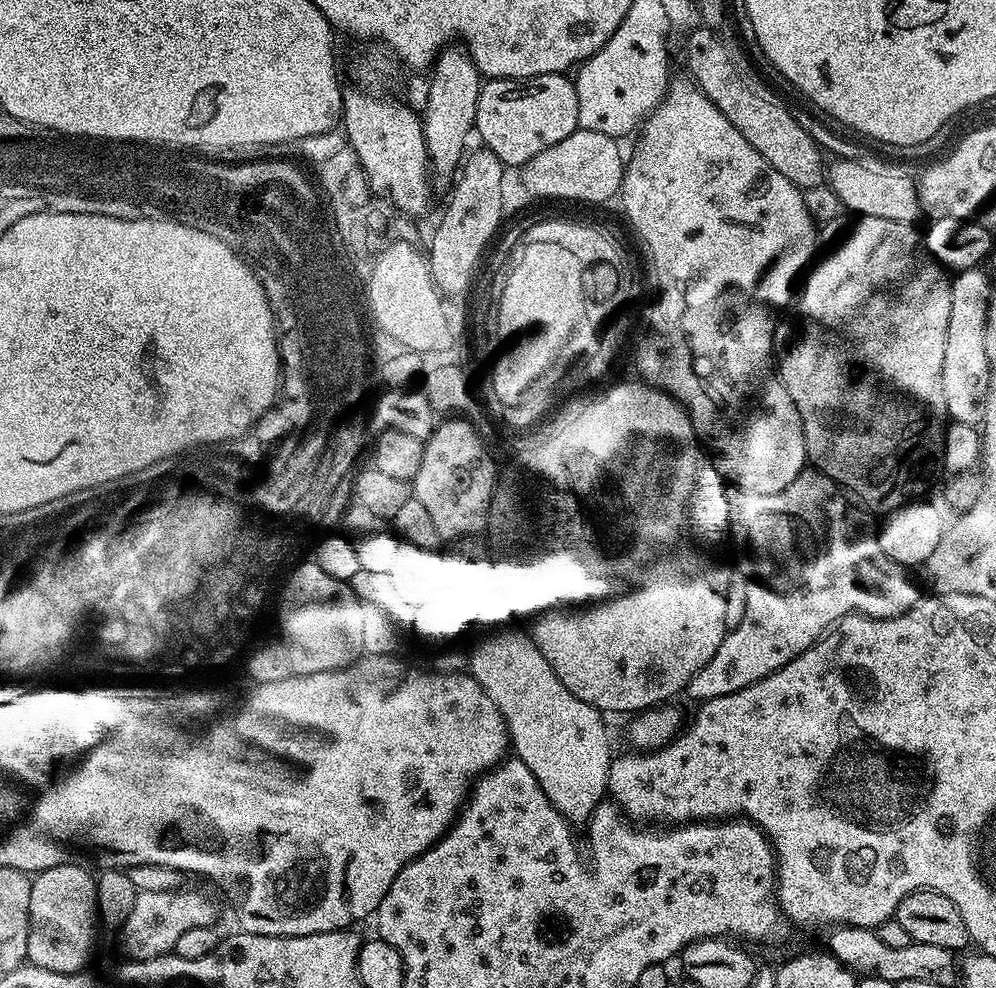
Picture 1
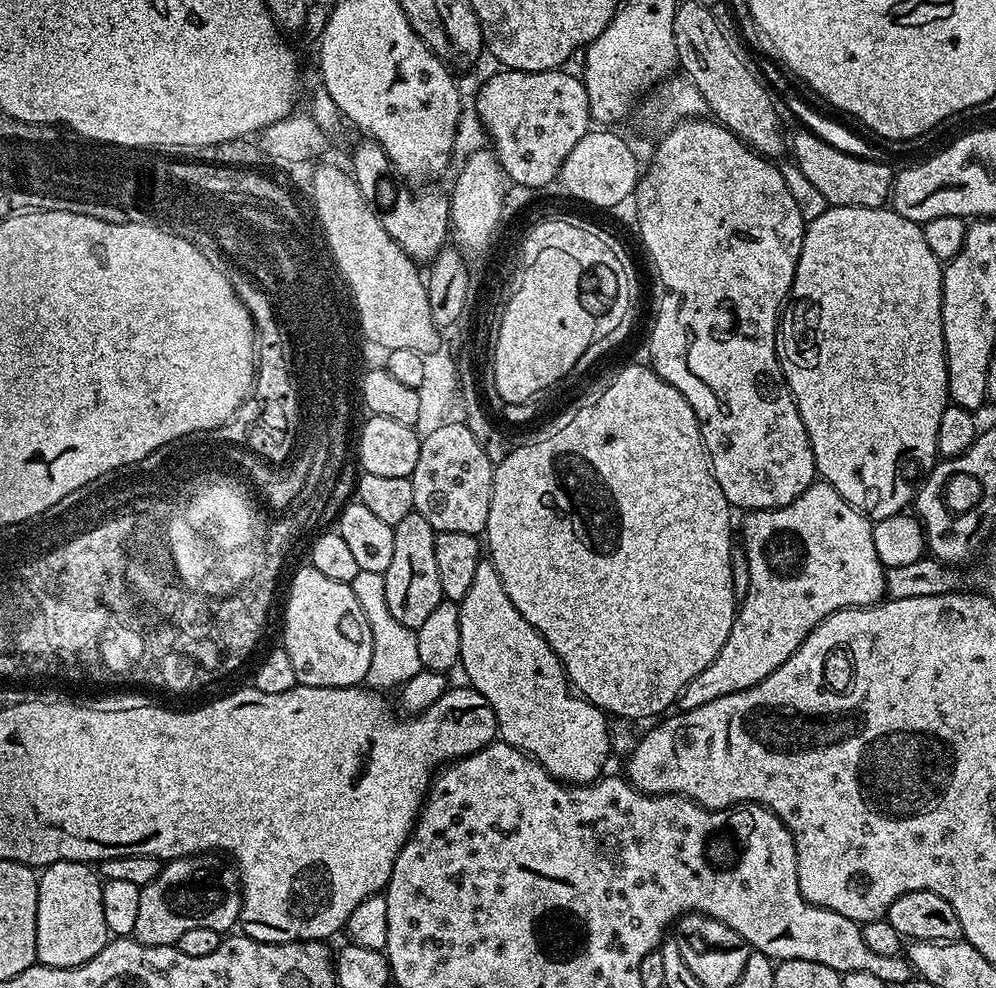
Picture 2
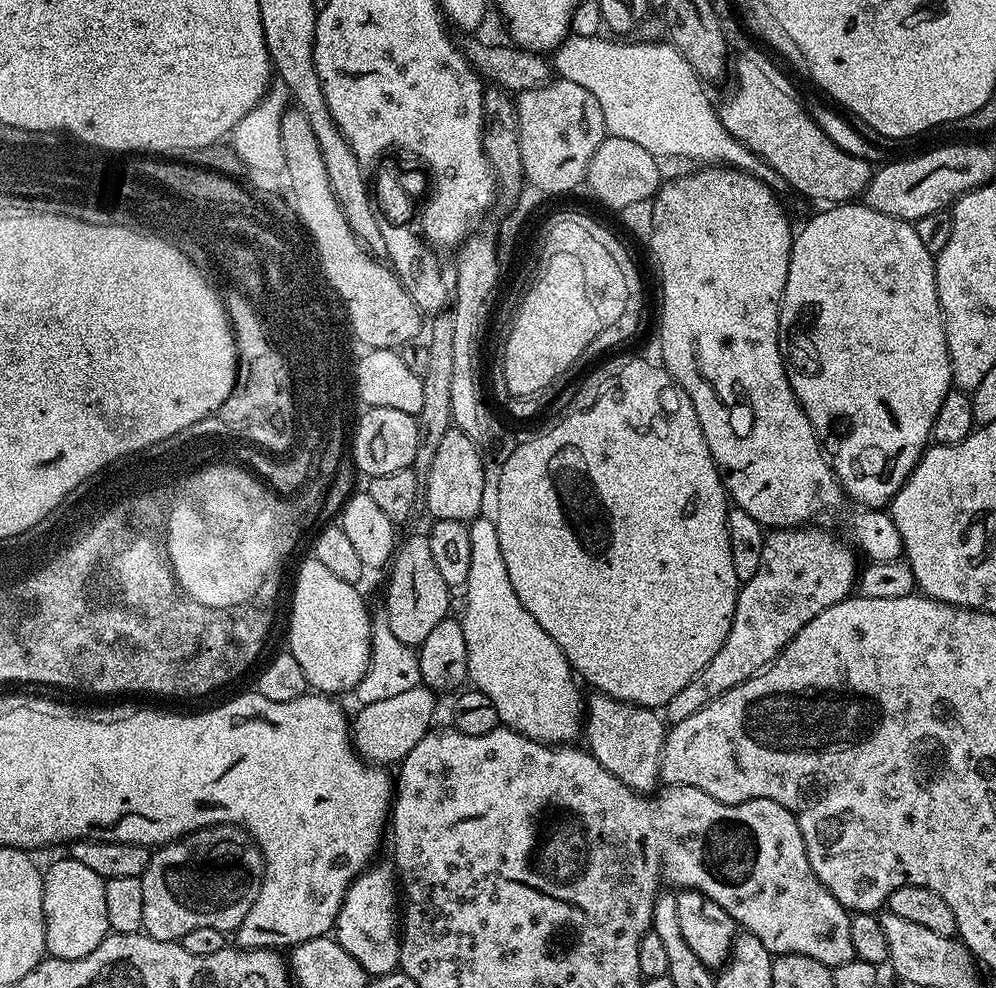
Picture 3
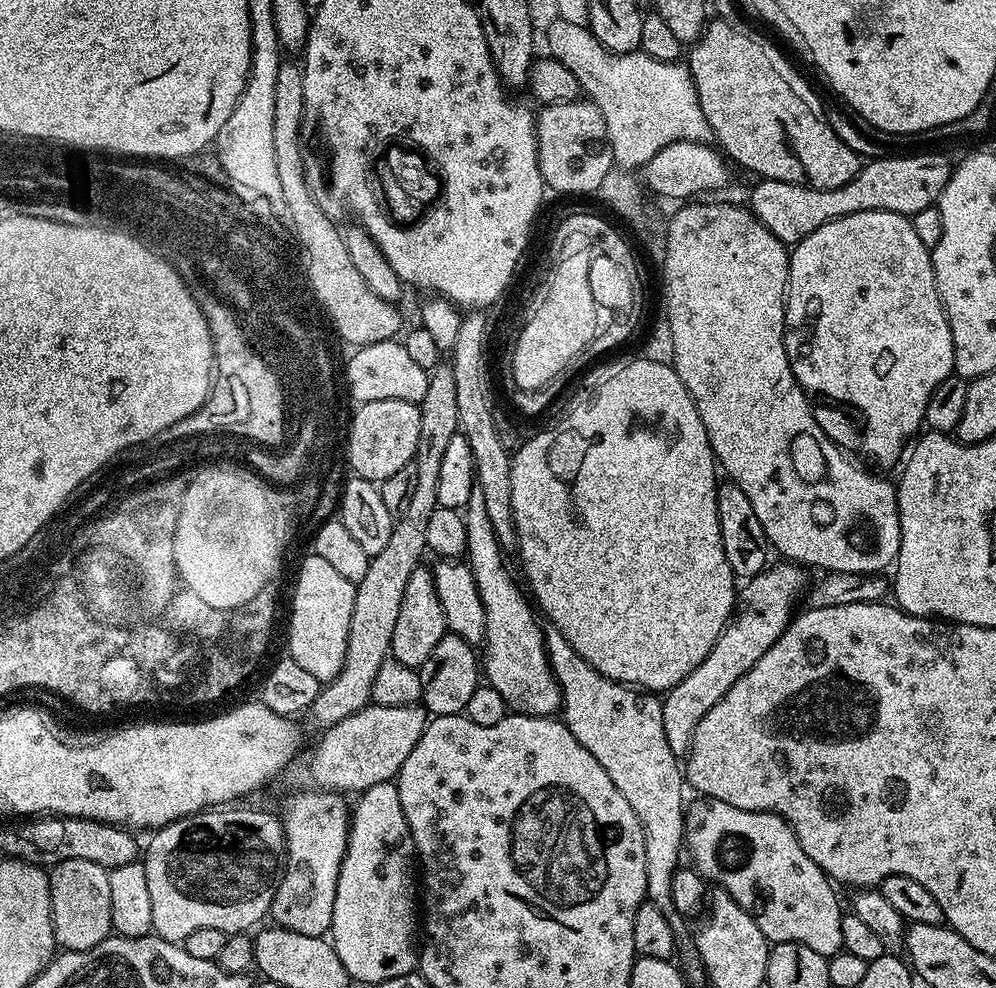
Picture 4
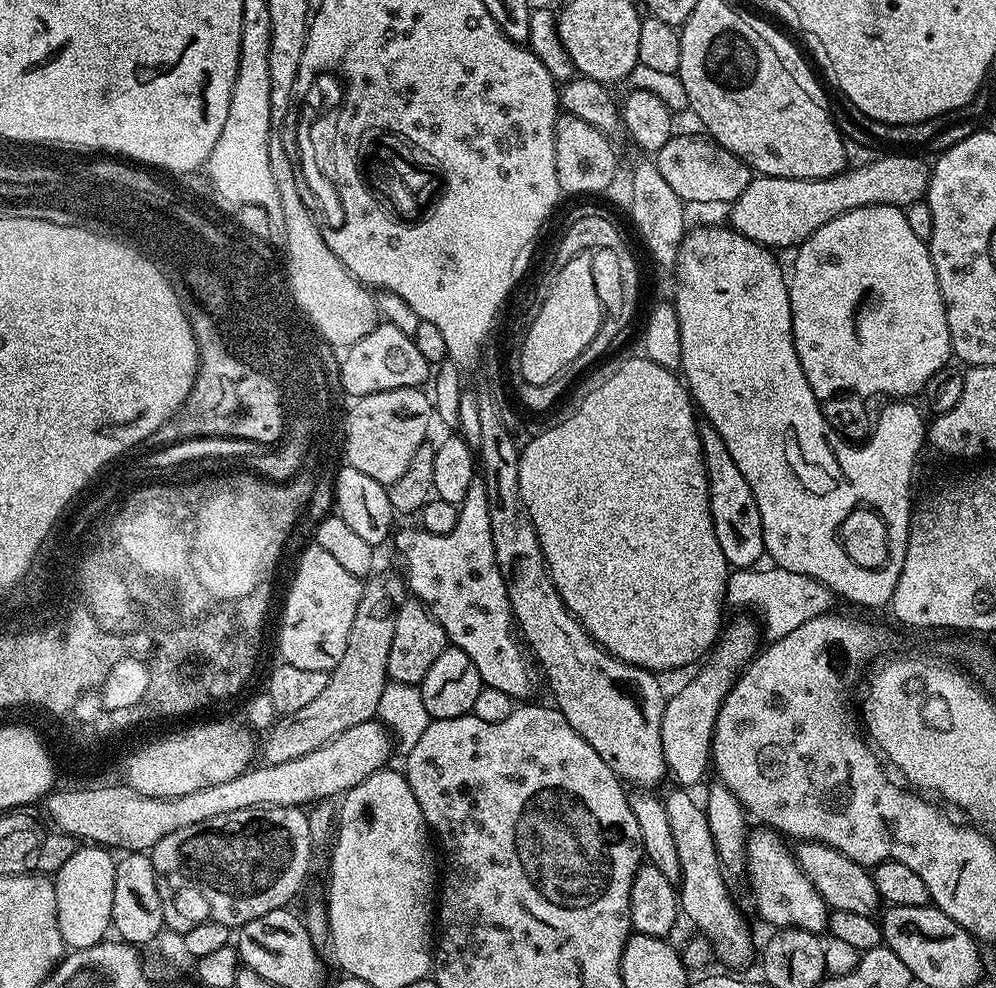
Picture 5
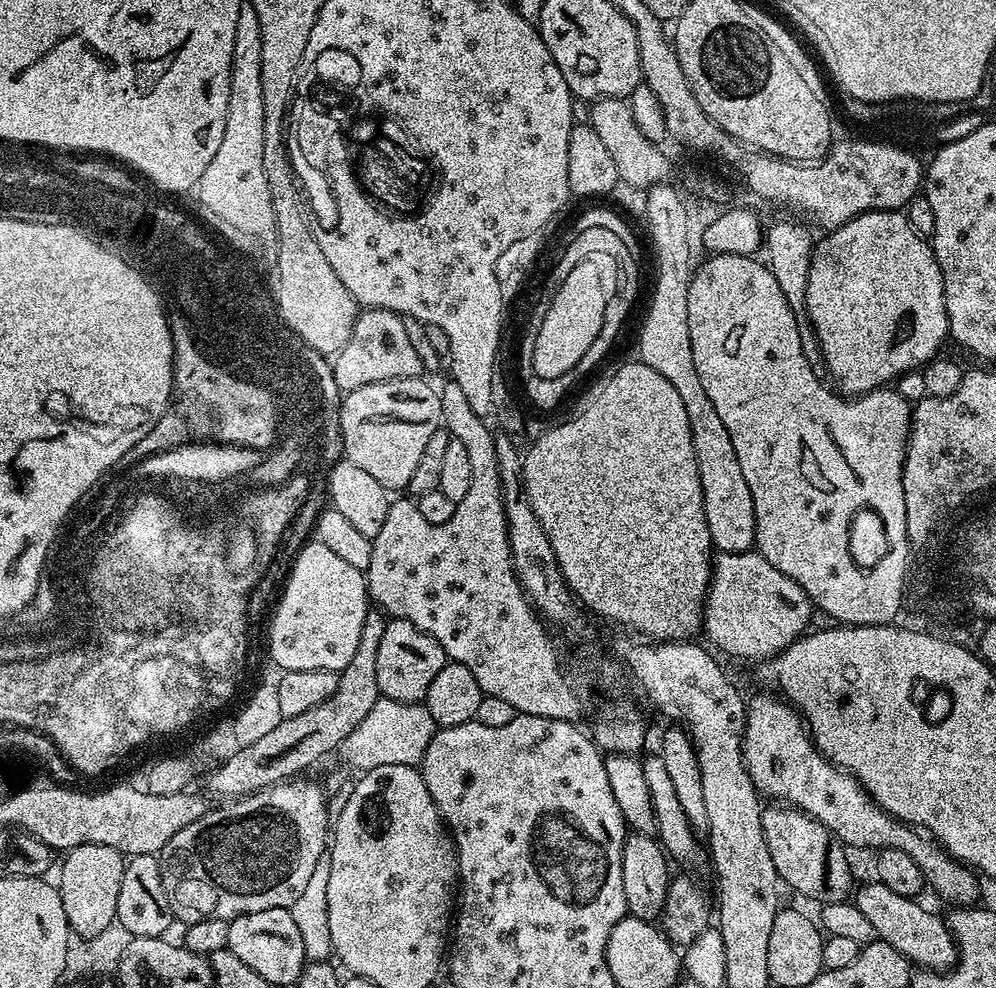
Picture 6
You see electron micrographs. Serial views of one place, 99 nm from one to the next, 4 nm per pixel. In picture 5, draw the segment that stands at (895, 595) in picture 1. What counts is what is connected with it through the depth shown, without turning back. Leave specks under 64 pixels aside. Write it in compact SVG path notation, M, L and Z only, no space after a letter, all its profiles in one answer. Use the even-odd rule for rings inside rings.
M755 619L736 620L727 625L719 637L714 651L707 657L704 669L693 680L688 680L676 693L664 701L662 710L662 754L668 767L667 775L673 776L680 786L693 786L710 772L712 764L712 731L720 703L735 684L737 676L747 669L761 651L762 628Z

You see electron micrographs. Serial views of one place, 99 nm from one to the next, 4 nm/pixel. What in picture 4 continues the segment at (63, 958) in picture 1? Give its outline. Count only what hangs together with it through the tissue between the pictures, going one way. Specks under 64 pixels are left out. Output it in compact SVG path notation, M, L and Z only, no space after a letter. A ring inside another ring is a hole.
M82 858L63 860L51 869L48 885L52 895L52 925L57 945L61 949L69 952L85 952L101 944L107 936L113 935L108 873L109 869L98 866L98 862L82 862Z

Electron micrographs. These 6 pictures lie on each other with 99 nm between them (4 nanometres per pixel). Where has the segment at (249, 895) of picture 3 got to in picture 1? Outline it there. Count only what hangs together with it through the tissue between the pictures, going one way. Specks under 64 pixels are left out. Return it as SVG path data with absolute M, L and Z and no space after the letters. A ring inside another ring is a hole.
M137 892L130 918L118 930L120 944L124 947L124 956L129 960L149 960L166 956L172 952L174 942L186 930L194 930L194 926L213 927L216 920L216 904L208 896L200 892Z

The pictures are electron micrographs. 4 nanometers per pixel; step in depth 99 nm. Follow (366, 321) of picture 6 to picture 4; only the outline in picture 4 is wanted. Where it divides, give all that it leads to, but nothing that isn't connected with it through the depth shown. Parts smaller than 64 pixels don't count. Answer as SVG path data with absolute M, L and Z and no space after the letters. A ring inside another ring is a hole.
M399 339L383 340L366 344L355 349L356 352L346 364L346 386L354 390L362 404L366 402L386 402L397 400L398 402L410 402L420 405L422 398L426 398L426 386L429 373L417 366L410 354L406 354L403 343Z

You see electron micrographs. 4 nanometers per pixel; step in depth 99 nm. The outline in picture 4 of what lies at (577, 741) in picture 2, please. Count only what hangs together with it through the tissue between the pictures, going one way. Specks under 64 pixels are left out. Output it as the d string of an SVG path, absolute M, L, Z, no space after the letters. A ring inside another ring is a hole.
M473 495L466 505L463 518L468 539L466 560L472 570L472 580L478 586L478 598L484 611L483 679L498 690L498 694L502 694L513 713L555 717L561 711L564 696L548 661L548 651L544 645L545 629L540 628L541 621L533 605L520 593L515 578L504 565L500 540L496 537L499 535L497 529L492 527L483 496Z

